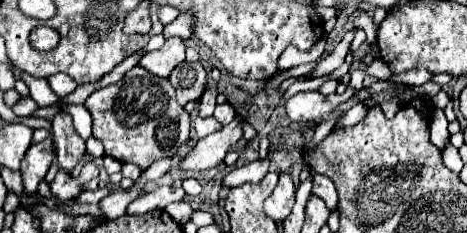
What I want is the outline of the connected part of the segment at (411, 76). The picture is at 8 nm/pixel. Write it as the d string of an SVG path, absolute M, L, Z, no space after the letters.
M410 69L406 73L400 73L400 75L392 75L390 83L396 83L396 81L402 81L402 83L408 83L408 85L422 85L426 81L432 79L432 73L426 71L426 69Z

